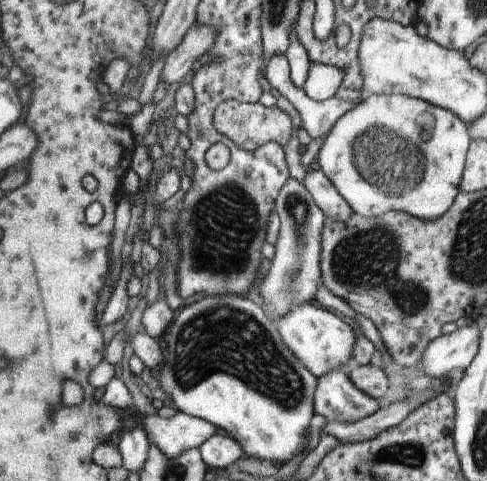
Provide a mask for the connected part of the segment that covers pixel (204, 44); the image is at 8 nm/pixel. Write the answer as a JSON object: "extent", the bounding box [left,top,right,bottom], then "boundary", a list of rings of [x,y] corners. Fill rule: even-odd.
{"extent":[159,23,216,84],"boundary":[[[193,23],[179,41],[179,44],[168,52],[159,81],[173,84],[182,82],[193,61],[210,50],[215,42],[216,30],[212,26]]]}

